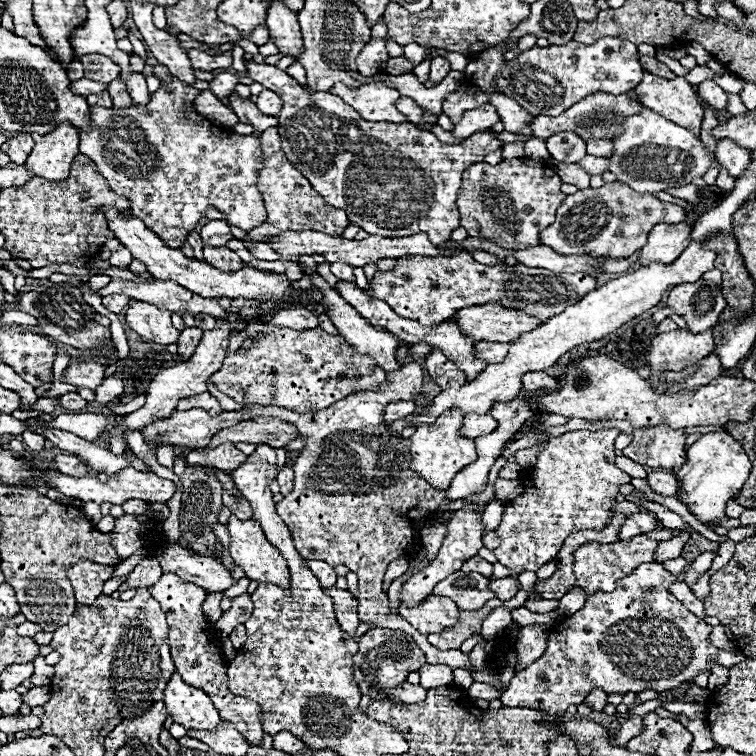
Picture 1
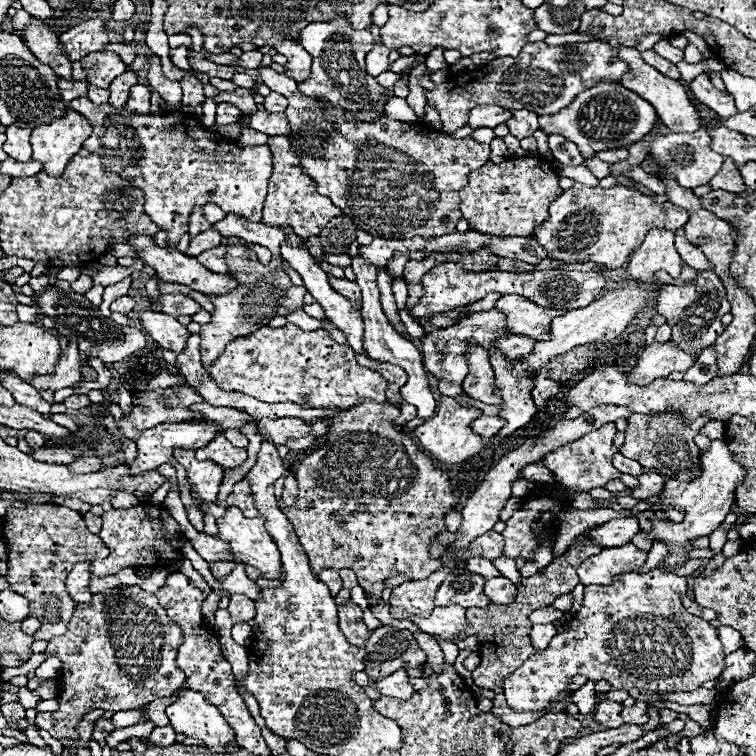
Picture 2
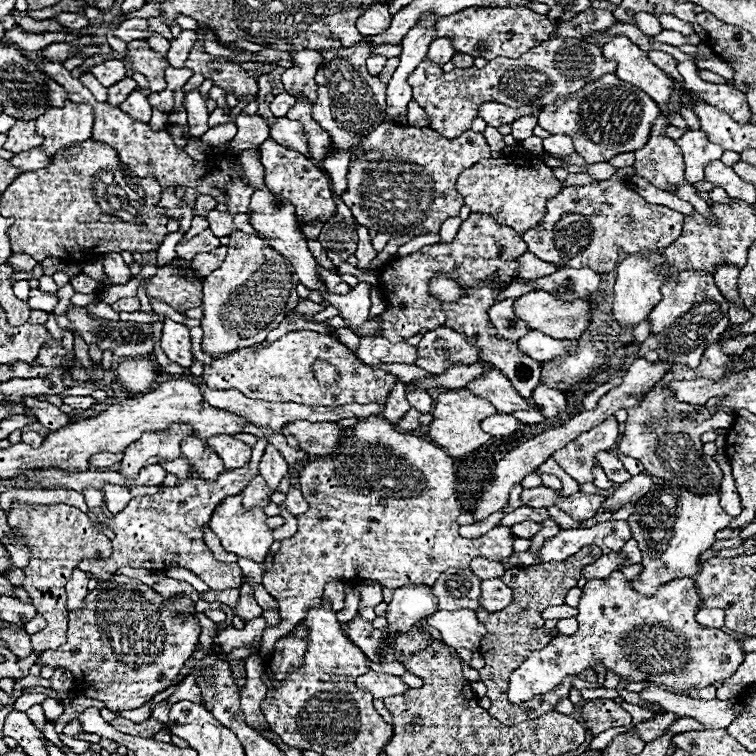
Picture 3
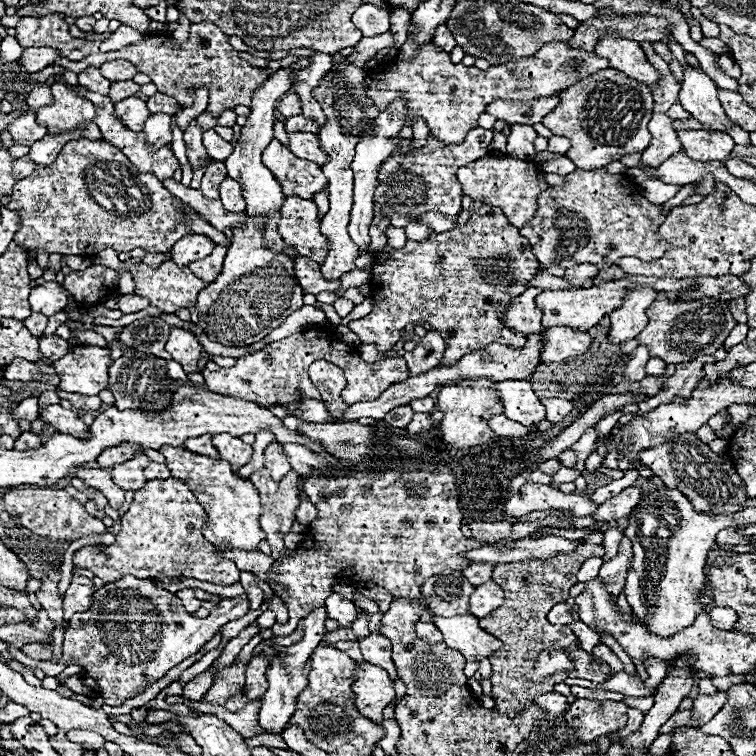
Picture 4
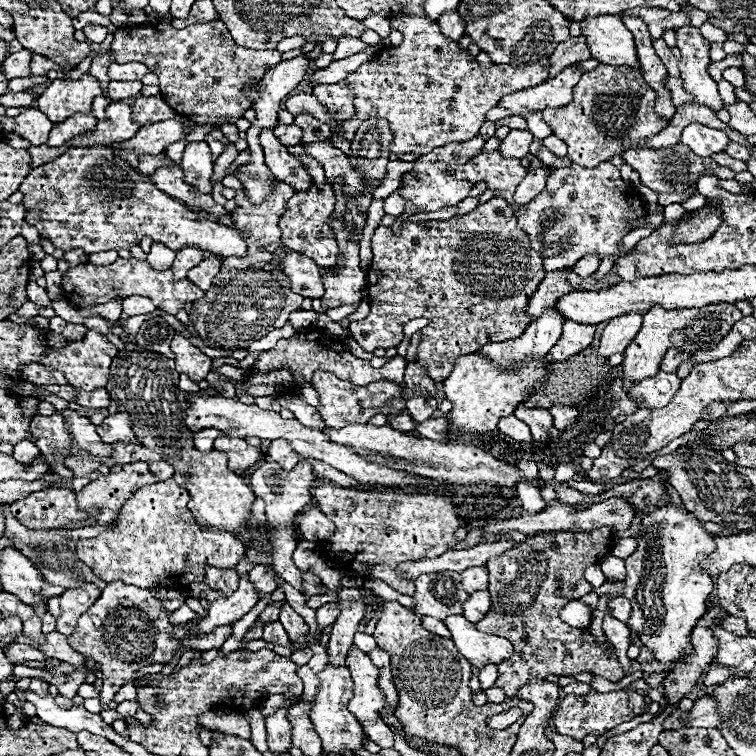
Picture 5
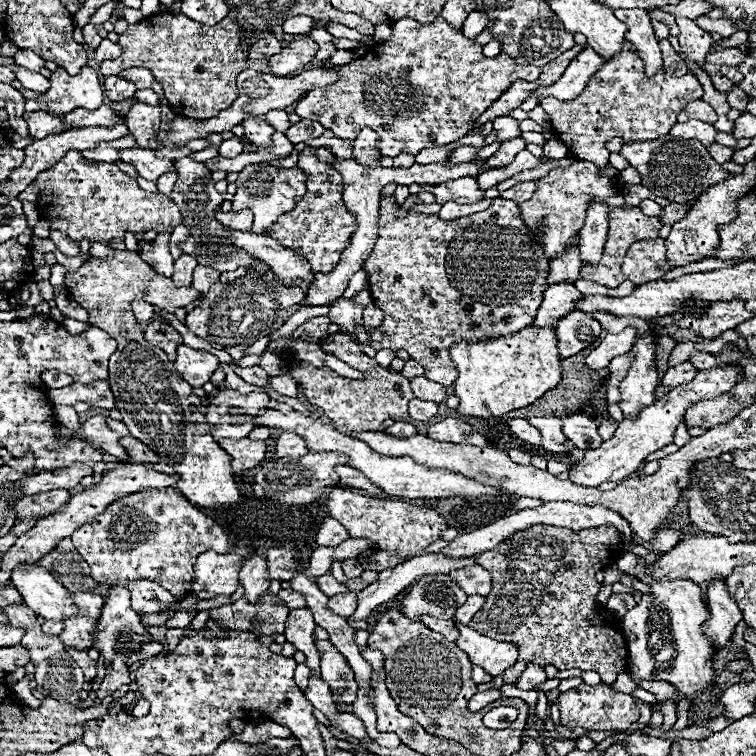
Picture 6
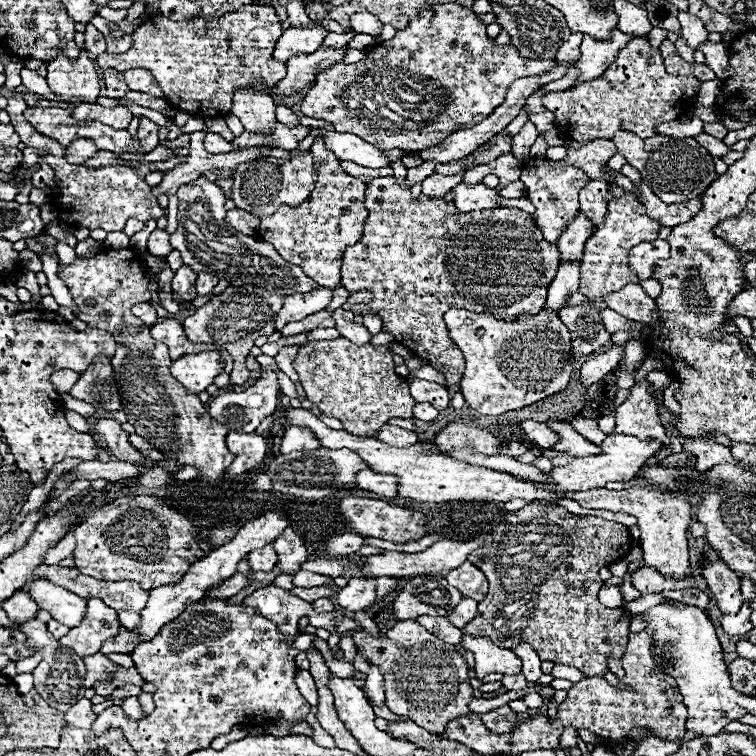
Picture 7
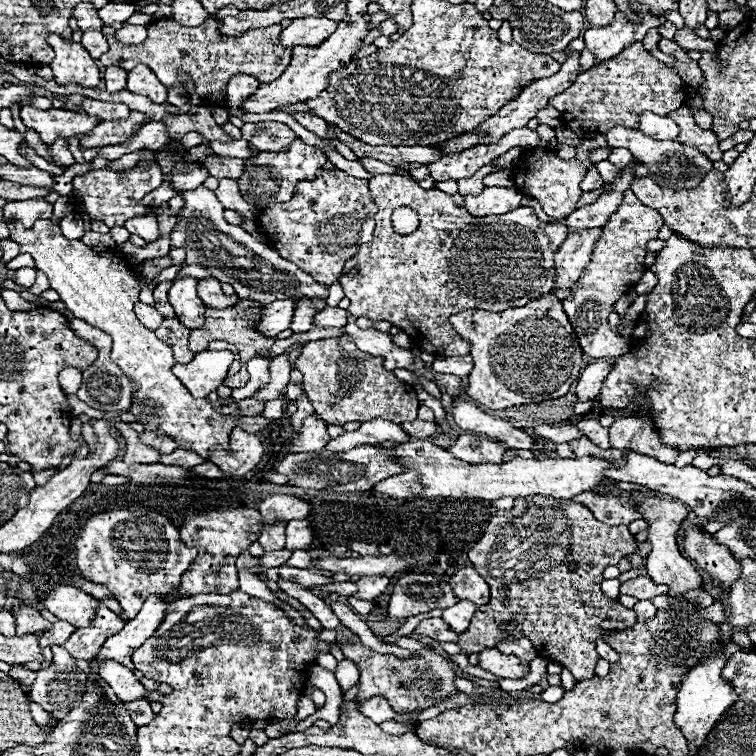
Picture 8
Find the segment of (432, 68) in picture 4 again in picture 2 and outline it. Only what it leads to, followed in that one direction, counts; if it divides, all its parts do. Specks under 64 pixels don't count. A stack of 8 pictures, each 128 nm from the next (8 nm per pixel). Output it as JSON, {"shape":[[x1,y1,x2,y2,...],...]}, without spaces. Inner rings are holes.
{"shape":[[604,40,574,42,568,46,548,46,544,42,526,44,518,58,494,58,480,70,464,70,448,82,434,86,428,78,420,78,426,100,440,112,444,132,454,132,466,126,468,112,480,104,500,104,502,108,526,108,540,114,556,114,580,92,600,84,622,84,624,74,630,74,628,64,616,58,616,48]]}

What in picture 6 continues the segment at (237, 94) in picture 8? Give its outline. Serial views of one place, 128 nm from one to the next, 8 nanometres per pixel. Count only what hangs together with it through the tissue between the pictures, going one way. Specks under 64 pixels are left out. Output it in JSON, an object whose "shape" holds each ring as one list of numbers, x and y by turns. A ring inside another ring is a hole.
{"shape":[[250,116,250,118,246,118,246,120,242,122,242,126,244,126,246,138,248,138,252,144,256,144,256,146,260,146,260,148,272,146,272,134,274,134,276,130,264,120,264,116]]}

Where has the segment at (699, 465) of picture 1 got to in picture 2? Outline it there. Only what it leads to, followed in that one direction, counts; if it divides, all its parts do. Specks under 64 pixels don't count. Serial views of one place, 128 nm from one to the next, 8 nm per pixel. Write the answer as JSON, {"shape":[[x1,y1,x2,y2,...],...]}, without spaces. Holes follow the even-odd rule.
{"shape":[[712,440,708,450,702,450,700,456,700,474,692,482,666,482,662,494,658,496,658,502,666,504,668,508,682,508,684,520,682,522,670,522,670,520,650,520,652,530,644,532,650,540,662,542,670,548,670,554,662,562,662,570,670,570,672,566,686,560,686,550,692,550,690,538,710,536,726,518,734,504,734,490,740,482,746,478,746,468,738,466,734,460,734,454,728,450,728,444,724,440]]}

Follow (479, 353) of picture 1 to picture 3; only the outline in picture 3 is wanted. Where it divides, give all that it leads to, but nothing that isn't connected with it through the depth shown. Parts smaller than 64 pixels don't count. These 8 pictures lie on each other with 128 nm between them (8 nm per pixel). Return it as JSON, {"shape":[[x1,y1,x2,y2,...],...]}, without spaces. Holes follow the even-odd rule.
{"shape":[[530,330,524,338,516,340,516,344,524,354,528,354,532,360,540,364,564,354,572,354,578,346,576,340,556,340,536,330]]}

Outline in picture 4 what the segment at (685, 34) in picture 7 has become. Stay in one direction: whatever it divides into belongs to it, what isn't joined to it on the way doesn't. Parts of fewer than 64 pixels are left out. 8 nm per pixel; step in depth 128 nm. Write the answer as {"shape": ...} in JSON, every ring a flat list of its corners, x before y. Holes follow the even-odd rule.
{"shape":[[688,66,684,70,684,82,682,82,682,106,690,112,692,118,696,118,700,124,704,124,706,130,728,130,736,124,724,114,724,108,718,102,718,88,716,84,700,70]]}

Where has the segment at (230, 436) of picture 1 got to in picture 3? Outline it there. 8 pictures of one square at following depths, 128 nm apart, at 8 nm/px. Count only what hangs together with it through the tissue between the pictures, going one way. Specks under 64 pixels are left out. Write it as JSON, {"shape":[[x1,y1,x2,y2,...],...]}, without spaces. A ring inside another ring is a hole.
{"shape":[[296,420,296,422,288,422,284,426,298,440,300,448,304,452,308,452,310,456,332,454,340,442,340,436,344,434,344,430,338,428,334,422]]}

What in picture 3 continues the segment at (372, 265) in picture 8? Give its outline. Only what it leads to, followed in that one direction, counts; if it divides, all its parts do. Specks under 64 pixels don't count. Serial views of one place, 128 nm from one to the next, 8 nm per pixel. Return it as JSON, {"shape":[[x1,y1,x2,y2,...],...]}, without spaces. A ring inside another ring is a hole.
{"shape":[[472,212,470,218,462,222,452,242,426,246,420,252,414,252,406,258,392,258,378,270,376,274,378,290,382,298,390,302,390,308,382,312,376,322,372,320,364,322,358,334,368,336,380,330,388,340,400,342,422,330,436,330,436,328,458,330,478,346,482,362,490,362,494,368,498,368,512,382,514,390,524,400,532,402,530,400,532,390,540,382,540,364,528,358,526,354,522,354,516,342,498,340,496,330,488,320,488,308,496,302,496,296,504,290,506,282,516,278,516,272,518,272,516,258,522,256,524,252,526,252,526,242,520,238,520,234,516,234,516,230,494,222,494,218,490,216],[440,272,458,280,466,288,466,296,452,304,434,300,428,294,428,280],[496,280,502,280,502,282,496,282]]}

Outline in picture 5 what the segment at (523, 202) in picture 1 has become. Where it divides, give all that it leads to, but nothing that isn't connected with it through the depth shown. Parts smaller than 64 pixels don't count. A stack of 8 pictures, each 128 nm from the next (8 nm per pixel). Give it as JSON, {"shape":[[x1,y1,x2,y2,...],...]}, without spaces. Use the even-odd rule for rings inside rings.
{"shape":[[498,150,484,152,470,158,466,164,456,166,456,170,452,172,456,174,456,178,468,180,474,186,484,182,486,188,494,190,494,196,504,198,512,206,514,216,520,214,522,204,514,202,514,190,528,174,528,170,520,164,518,158,504,158]]}

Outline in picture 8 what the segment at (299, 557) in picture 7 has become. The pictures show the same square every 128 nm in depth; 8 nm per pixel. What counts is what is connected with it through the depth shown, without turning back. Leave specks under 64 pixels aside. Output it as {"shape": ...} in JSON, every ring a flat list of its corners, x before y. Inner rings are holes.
{"shape":[[292,520,286,526,286,550,306,550,312,542,312,530,310,522,304,520]]}

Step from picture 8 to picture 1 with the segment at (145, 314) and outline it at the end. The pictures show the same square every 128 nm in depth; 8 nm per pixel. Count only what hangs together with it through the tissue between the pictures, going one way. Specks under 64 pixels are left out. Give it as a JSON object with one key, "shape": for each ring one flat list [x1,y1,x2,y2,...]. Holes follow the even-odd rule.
{"shape":[[110,294,110,296,102,298,102,304,114,314,122,314,124,308,128,306,128,302,130,302,130,296,126,296,126,294]]}

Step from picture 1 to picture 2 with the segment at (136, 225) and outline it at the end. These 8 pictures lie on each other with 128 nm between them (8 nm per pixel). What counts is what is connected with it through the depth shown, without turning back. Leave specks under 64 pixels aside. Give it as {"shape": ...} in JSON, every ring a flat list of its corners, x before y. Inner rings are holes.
{"shape":[[136,234,136,236,128,236,128,244,134,250,138,250,138,258,144,260,150,268,154,268,158,278,164,280,164,282,184,284,184,286,200,292,200,294,206,294,206,296,220,296,220,294,228,294,228,292,238,288,238,282,232,276,228,276,228,274,212,274,210,270,204,270,204,266,200,266,200,262,196,262,196,258,186,256,186,254,182,254,178,250,168,250,168,248,156,246,154,238,148,238,144,234]]}

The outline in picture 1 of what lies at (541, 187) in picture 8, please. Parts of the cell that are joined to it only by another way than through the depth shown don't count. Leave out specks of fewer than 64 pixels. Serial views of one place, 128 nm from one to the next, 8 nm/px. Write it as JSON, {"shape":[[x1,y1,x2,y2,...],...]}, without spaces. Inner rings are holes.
{"shape":[[610,182,600,188,586,188,570,194,556,212,556,222,542,230,540,240,544,246,554,248,558,254,584,254,584,256,612,256,628,258,638,252,652,226,660,222,682,222,686,212,658,200,654,194,638,194,622,182]]}

